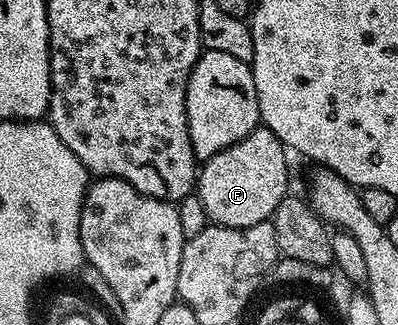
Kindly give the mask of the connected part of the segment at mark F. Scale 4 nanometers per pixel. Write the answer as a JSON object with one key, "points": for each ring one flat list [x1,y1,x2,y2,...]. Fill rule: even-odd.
{"points":[[258,128,252,130,243,140,223,148,215,156,204,159,195,183,195,193,199,200,203,200,206,219,212,225,227,228,251,228,260,222,270,221,279,208,279,204,290,193,289,190,289,162,285,159,287,148,275,136,275,132]]}

